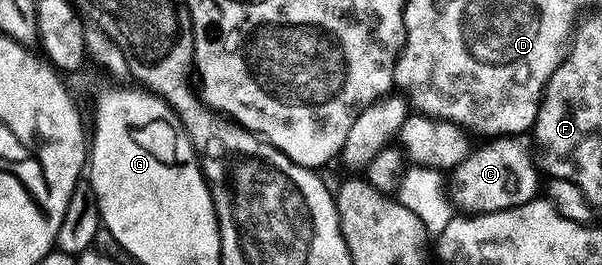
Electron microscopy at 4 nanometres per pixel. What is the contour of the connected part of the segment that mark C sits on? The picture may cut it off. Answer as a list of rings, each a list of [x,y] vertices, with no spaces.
[[[492,136],[480,147],[469,149],[468,155],[450,172],[450,201],[457,211],[465,215],[489,214],[506,208],[521,206],[533,201],[536,194],[536,162],[532,159],[533,147],[524,136]]]

